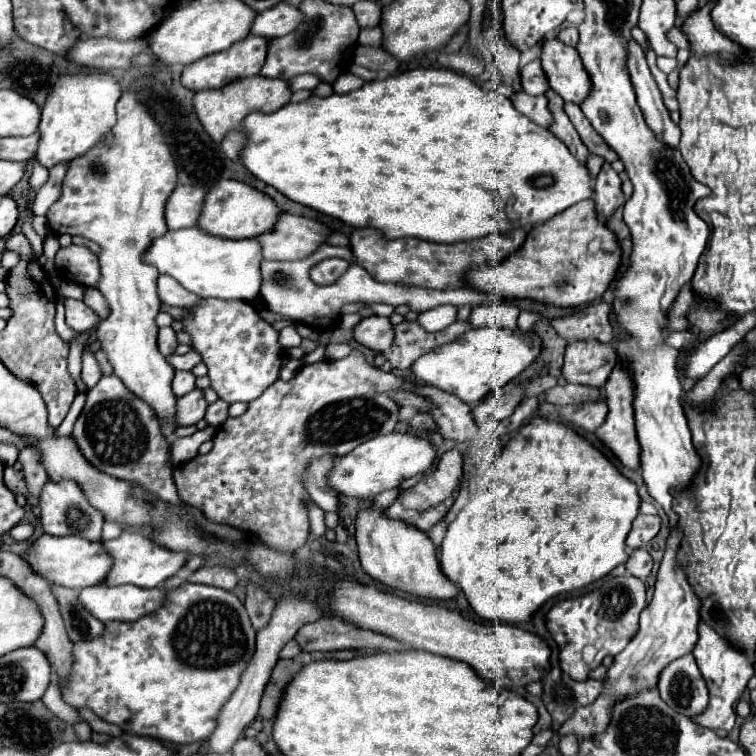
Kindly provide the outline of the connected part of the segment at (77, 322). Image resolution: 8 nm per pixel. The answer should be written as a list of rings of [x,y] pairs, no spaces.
[[[66,299],[64,301],[66,307],[66,323],[76,331],[88,331],[94,329],[98,323],[96,313],[84,305],[84,301],[76,301],[76,299]]]

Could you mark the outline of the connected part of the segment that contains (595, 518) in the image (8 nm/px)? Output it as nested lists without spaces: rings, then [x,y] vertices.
[[[538,415],[538,417],[532,419],[531,428],[524,428],[522,432],[516,433],[504,445],[504,449],[496,455],[492,467],[480,479],[476,479],[476,489],[474,489],[472,497],[462,507],[462,511],[456,515],[456,519],[452,523],[448,523],[448,531],[446,531],[442,549],[440,549],[440,565],[442,565],[442,571],[448,579],[460,583],[460,587],[462,587],[470,607],[476,611],[476,615],[480,615],[482,619],[490,622],[522,623],[522,621],[528,621],[532,617],[532,613],[546,599],[550,599],[558,593],[566,593],[566,591],[586,587],[592,581],[608,575],[616,565],[626,563],[628,553],[626,553],[626,543],[624,541],[626,541],[626,535],[630,533],[632,519],[636,519],[636,515],[638,515],[638,507],[640,507],[640,497],[638,497],[636,483],[632,483],[628,477],[624,477],[608,461],[608,457],[602,451],[592,447],[574,429],[570,429],[570,427],[566,427],[558,421],[546,421],[544,417]]]

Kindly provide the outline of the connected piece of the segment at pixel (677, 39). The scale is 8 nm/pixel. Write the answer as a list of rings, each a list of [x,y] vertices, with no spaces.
[[[674,27],[674,29],[668,33],[668,39],[670,39],[678,49],[688,49],[688,47],[690,47],[690,43],[688,43],[686,35],[684,35],[678,27]]]

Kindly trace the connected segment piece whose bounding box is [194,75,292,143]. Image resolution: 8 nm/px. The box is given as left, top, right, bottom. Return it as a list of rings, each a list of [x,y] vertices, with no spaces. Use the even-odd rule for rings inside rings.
[[[254,75],[248,79],[238,79],[236,83],[230,83],[222,89],[198,91],[194,95],[194,111],[198,115],[198,121],[206,129],[206,133],[214,139],[214,143],[220,143],[230,131],[242,131],[242,123],[244,123],[246,115],[250,115],[254,111],[274,113],[290,101],[290,95],[292,93],[290,93],[286,81]]]

